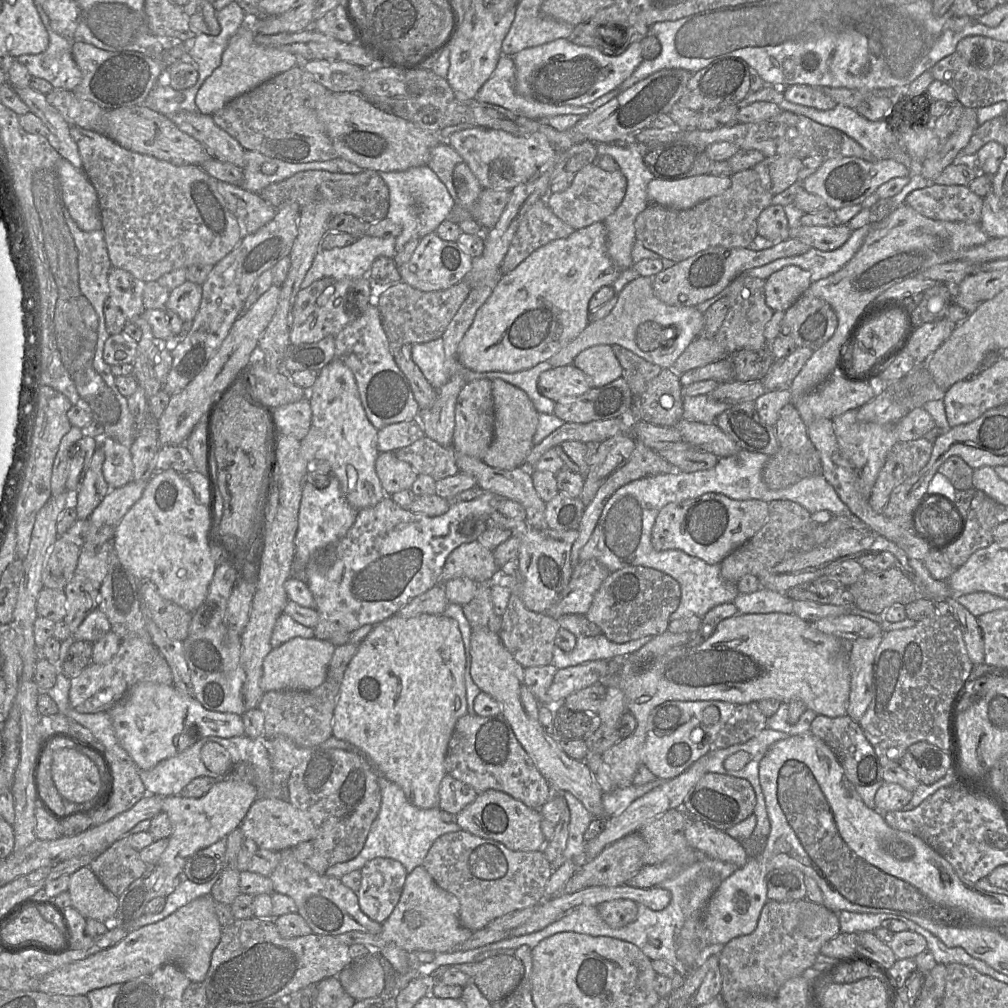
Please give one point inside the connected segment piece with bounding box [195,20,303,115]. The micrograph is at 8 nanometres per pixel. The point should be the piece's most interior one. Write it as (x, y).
(245, 65)

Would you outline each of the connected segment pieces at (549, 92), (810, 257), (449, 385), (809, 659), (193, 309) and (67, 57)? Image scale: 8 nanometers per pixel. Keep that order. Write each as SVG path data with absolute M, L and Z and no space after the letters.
M557 39L513 56L515 90L544 104L584 106L617 88L643 60L641 40L632 42L622 54L610 56L592 47L575 45L569 39Z
M871 223L853 230L848 240L832 251L822 251L811 247L806 253L780 258L764 266L751 268L740 275L747 275L766 280L772 273L788 265L795 265L809 271L811 283L824 279L839 271L858 251L871 229Z
M454 375L437 389L437 400L432 408L420 410L425 435L443 447L452 447L455 429L455 406L459 392L466 381L460 375Z
M739 612L722 620L706 640L703 640L697 631L687 644L670 649L645 672L633 671L623 666L626 656L616 656L608 660L607 674L600 679L599 683L606 688L613 686L622 690L626 708L637 721L637 727L631 736L621 739L602 754L615 788L633 785L633 778L639 766L642 765L642 750L646 740L649 714L653 708L666 701L720 700L739 705L763 699L775 699L786 703L799 700L807 709L819 715L828 717L846 715L851 682L850 643L832 634L819 631L810 622L795 614L778 612L742 614Z
M186 281L169 292L166 308L176 312L182 321L193 321L202 299L202 286Z
M52 29L47 31L49 34L49 46L43 53L21 55L16 60L28 69L32 77L48 81L55 89L73 91L82 81L82 72L73 58L72 45L75 41L64 38Z

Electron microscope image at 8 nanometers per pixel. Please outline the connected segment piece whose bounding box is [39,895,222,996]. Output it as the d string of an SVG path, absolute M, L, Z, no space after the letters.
M210 895L199 897L163 920L130 931L116 945L47 974L40 982L39 991L67 996L86 995L94 989L151 975L166 964L177 966L191 982L203 982L222 931L214 902Z

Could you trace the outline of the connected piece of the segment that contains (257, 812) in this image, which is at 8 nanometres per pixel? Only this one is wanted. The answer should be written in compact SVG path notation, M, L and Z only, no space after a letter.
M256 799L239 828L245 838L254 840L258 848L270 851L292 849L302 842L315 838L315 828L311 820L289 801L281 799Z

